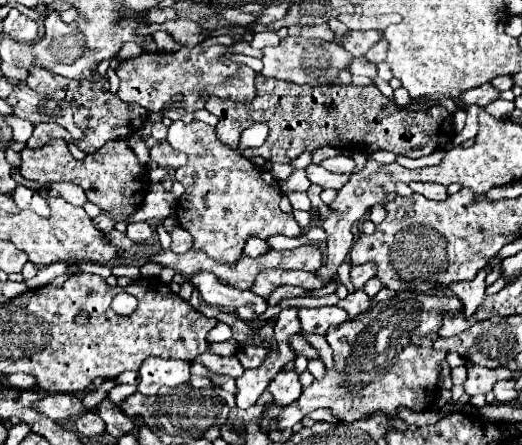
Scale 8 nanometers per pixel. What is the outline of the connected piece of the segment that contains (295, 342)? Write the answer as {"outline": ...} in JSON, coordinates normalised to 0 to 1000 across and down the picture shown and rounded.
{"outline":[[[567,748],[567,753],[559,753],[559,757],[552,762],[552,771],[556,771],[556,780],[559,780],[559,789],[563,789],[567,798],[582,798],[590,811],[598,811],[598,807],[613,807],[609,789],[590,771],[590,762],[582,757],[582,748]]]}

